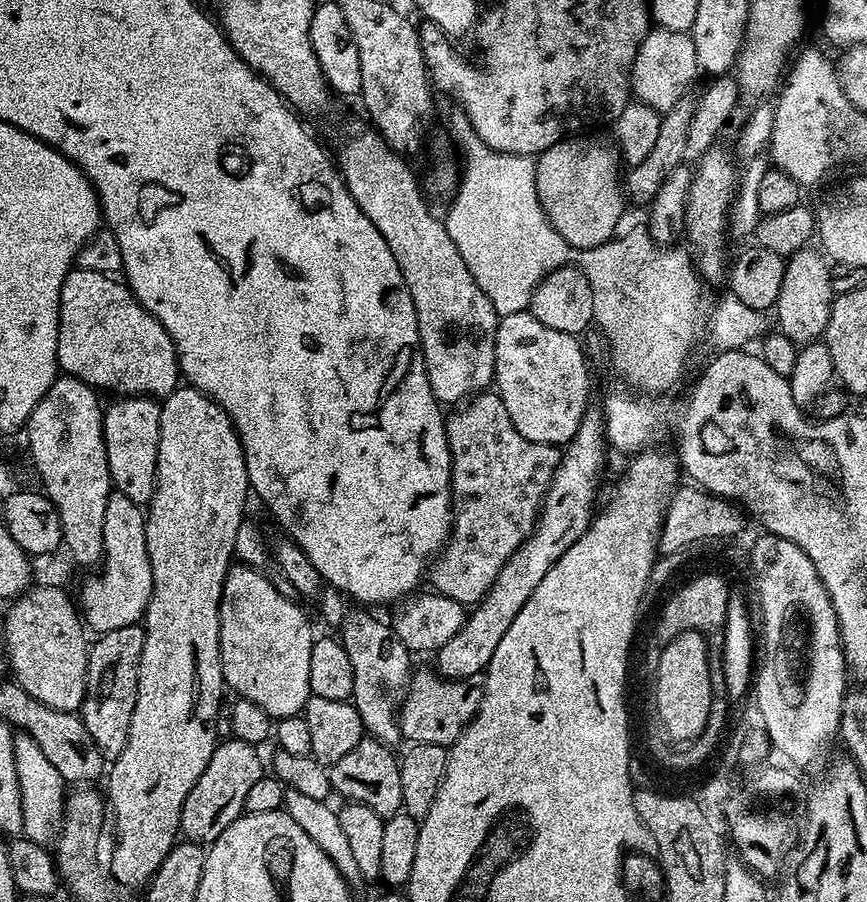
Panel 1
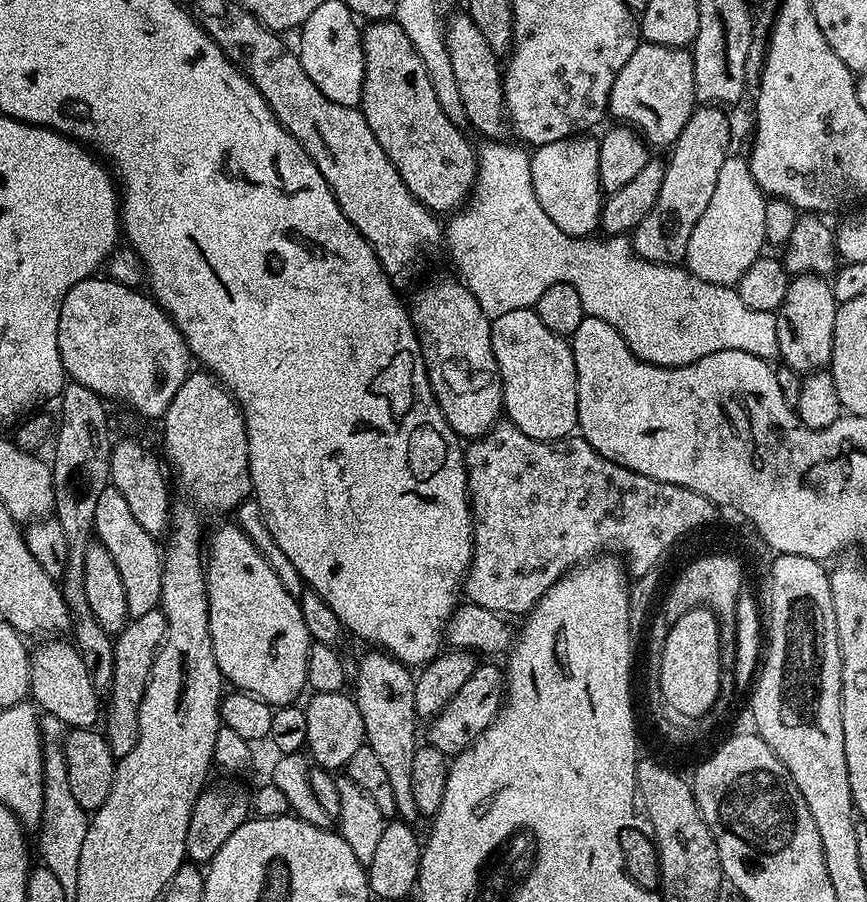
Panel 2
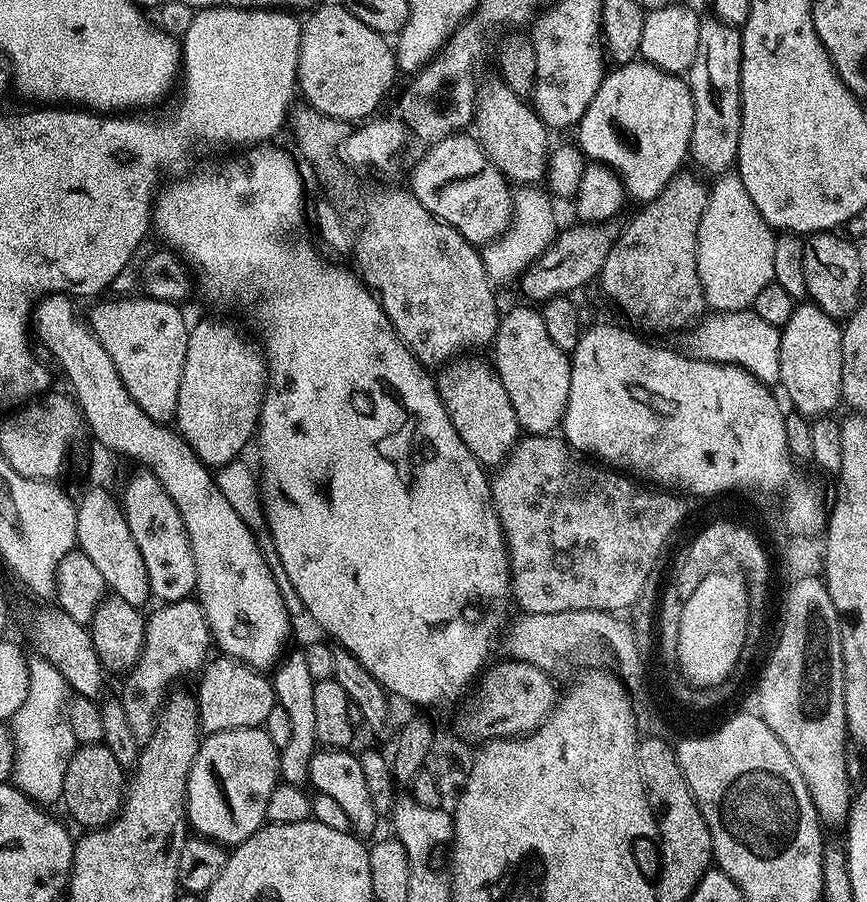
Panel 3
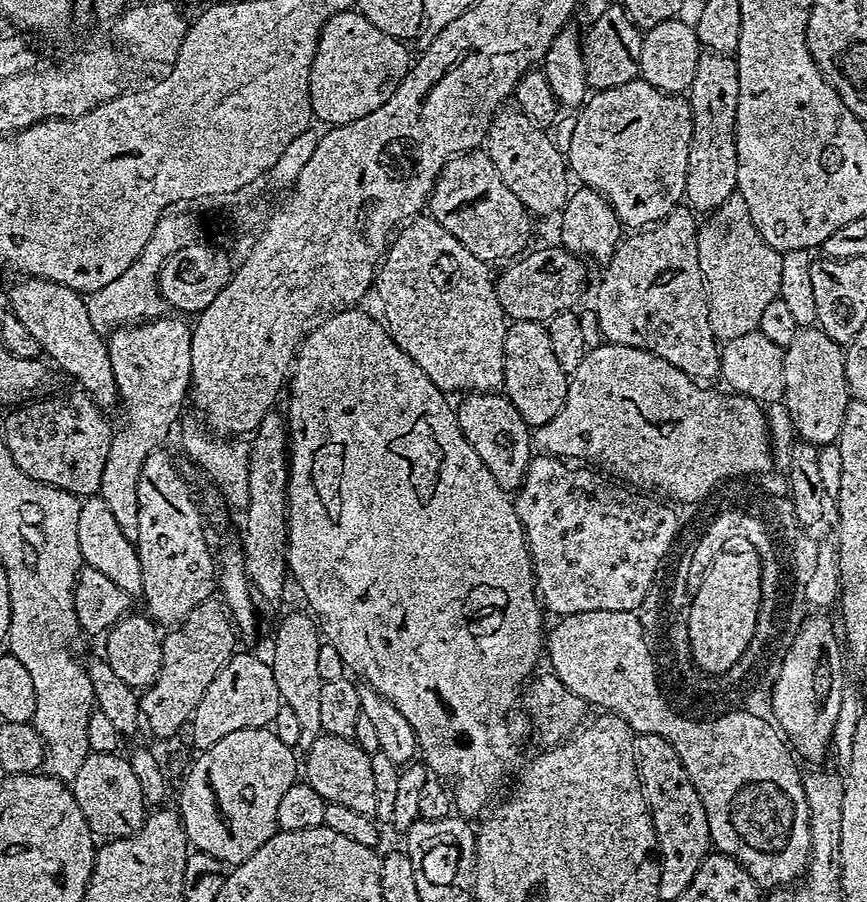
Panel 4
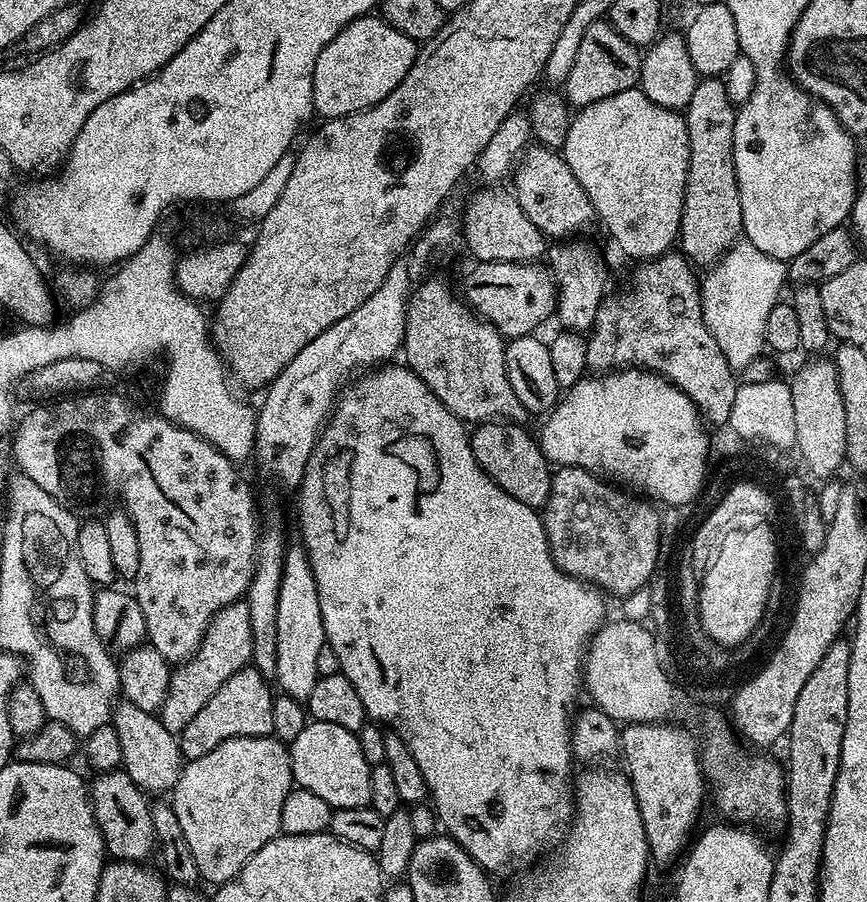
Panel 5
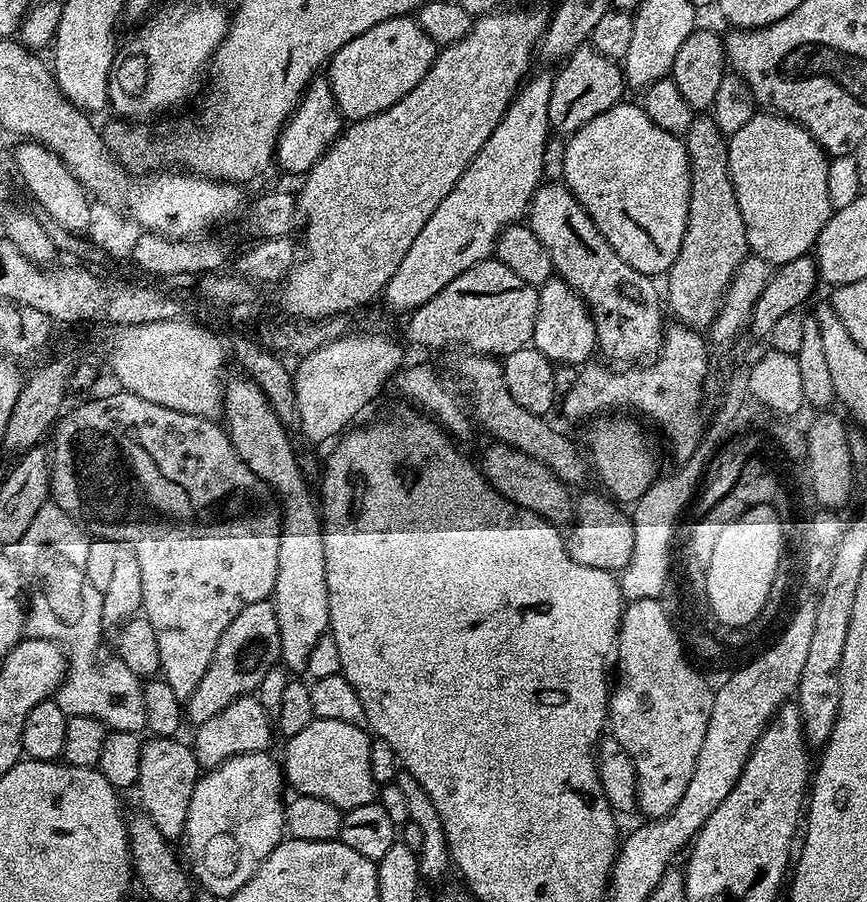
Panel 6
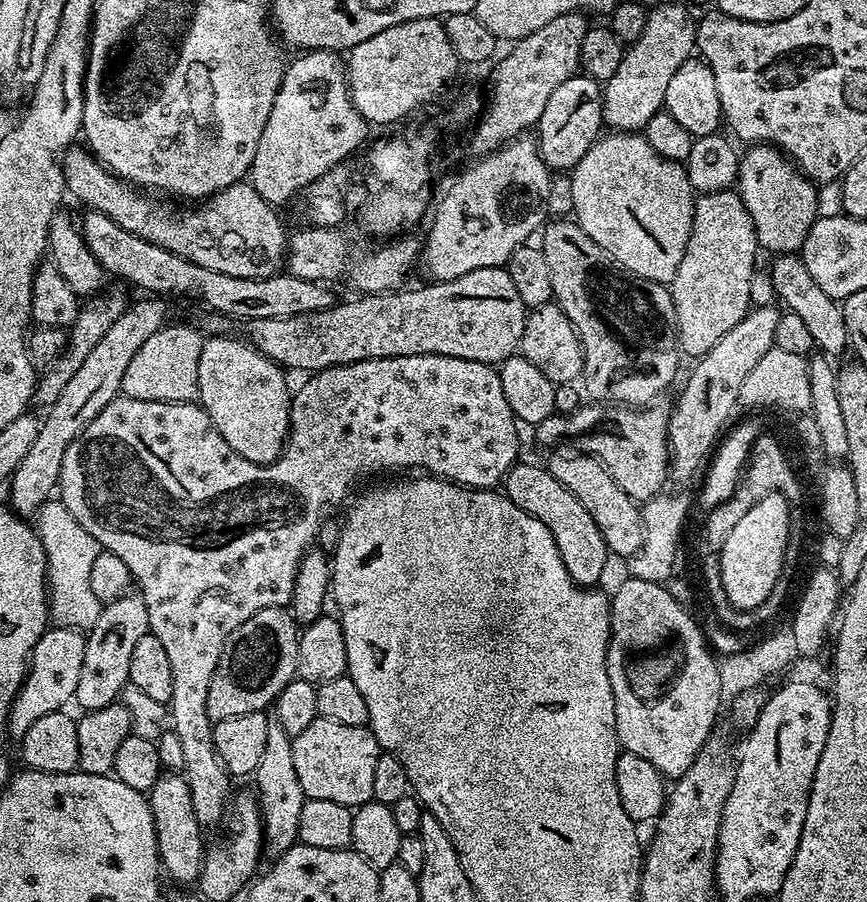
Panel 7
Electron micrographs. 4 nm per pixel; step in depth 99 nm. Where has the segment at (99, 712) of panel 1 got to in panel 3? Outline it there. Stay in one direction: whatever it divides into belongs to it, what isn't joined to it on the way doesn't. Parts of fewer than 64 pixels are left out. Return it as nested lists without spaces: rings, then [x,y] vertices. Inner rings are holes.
[[[195,599],[169,600],[155,605],[152,613],[147,613],[144,622],[144,641],[133,664],[123,677],[124,693],[119,700],[126,712],[126,725],[134,736],[134,742],[144,745],[152,737],[158,711],[162,706],[171,682],[176,676],[190,669],[199,669],[209,655],[210,633],[204,612]]]

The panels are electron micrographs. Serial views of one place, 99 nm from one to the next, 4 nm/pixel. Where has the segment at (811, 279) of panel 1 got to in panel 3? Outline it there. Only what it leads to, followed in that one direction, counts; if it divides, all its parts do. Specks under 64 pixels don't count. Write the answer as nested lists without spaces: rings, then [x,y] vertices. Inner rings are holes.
[[[800,302],[793,307],[790,318],[780,328],[780,382],[791,404],[805,418],[816,418],[829,413],[830,408],[841,403],[842,386],[842,332],[837,319],[826,314],[817,304]]]

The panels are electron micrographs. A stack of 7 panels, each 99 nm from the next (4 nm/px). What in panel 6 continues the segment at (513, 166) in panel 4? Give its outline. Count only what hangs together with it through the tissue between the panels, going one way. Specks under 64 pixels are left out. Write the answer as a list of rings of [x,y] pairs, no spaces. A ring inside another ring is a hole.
[[[544,182],[537,188],[536,193],[532,196],[532,201],[528,203],[528,215],[526,217],[526,226],[538,238],[538,242],[542,242],[542,246],[550,254],[552,259],[552,266],[555,275],[568,283],[572,289],[584,299],[586,306],[592,315],[592,321],[596,327],[596,342],[599,351],[605,352],[609,356],[607,359],[612,360],[632,360],[628,362],[648,362],[659,353],[660,345],[664,342],[664,333],[666,331],[666,323],[664,324],[664,312],[666,316],[666,308],[662,303],[662,292],[656,289],[657,281],[651,276],[642,274],[638,270],[634,270],[634,266],[630,266],[626,262],[622,262],[622,258],[618,258],[618,254],[614,250],[614,246],[610,246],[610,242],[606,242],[606,238],[598,230],[598,226],[594,226],[594,222],[590,218],[590,214],[578,201],[576,195],[573,194],[571,188],[563,182]]]

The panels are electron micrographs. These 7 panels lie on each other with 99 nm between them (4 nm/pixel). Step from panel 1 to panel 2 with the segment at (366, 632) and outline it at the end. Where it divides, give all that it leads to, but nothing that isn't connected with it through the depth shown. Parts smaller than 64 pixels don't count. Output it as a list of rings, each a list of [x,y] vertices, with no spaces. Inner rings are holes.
[[[368,651],[372,652],[366,653],[360,660],[360,669],[356,672],[356,692],[354,691],[354,699],[364,723],[364,739],[367,747],[378,754],[378,759],[386,770],[390,787],[394,790],[396,816],[405,822],[416,822],[421,819],[421,814],[418,806],[414,806],[414,790],[410,787],[410,774],[418,747],[418,717],[414,706],[416,676],[409,665],[394,659],[387,652]]]

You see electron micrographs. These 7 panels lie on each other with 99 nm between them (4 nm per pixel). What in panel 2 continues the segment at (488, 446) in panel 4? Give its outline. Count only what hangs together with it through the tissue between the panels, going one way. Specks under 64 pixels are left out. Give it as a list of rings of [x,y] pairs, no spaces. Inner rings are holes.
[[[440,276],[437,280],[426,281],[413,294],[410,315],[412,324],[416,327],[416,337],[420,340],[420,353],[432,393],[436,396],[446,422],[461,438],[484,436],[501,419],[504,391],[492,349],[492,321],[488,319],[482,306],[478,306],[478,298],[474,298],[474,294],[459,279],[451,280],[448,276]]]

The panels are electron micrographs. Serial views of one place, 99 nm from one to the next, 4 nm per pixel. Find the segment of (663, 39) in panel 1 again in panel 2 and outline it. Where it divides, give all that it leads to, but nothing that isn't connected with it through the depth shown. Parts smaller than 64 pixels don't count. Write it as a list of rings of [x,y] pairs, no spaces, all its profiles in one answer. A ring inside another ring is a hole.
[[[641,42],[631,54],[629,61],[622,66],[621,72],[614,78],[613,88],[609,90],[607,111],[612,116],[616,115],[621,125],[636,129],[653,149],[667,149],[676,141],[678,134],[682,134],[682,126],[686,126],[697,104],[691,51]]]

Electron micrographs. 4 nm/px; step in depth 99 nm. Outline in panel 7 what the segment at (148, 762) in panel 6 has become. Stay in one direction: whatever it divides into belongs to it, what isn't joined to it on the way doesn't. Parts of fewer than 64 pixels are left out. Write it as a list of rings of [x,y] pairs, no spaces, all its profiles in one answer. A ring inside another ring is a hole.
[[[162,774],[146,795],[154,818],[160,863],[167,879],[169,876],[176,886],[195,885],[203,870],[206,851],[204,852],[204,840],[200,837],[202,829],[198,822],[198,814],[194,814],[187,779],[180,774]]]

